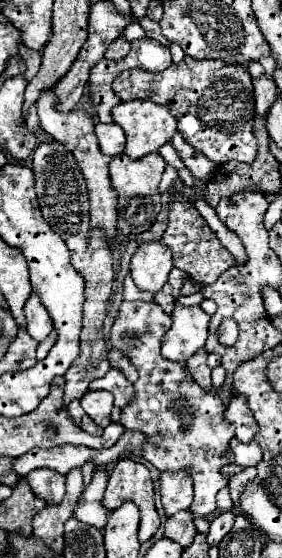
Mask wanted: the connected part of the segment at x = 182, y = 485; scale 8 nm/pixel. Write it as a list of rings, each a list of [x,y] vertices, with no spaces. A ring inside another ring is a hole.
[[[181,470],[177,474],[163,472],[161,474],[161,504],[167,518],[179,510],[187,510],[191,502],[193,502],[193,480],[189,478],[187,470]]]

